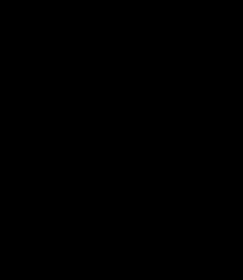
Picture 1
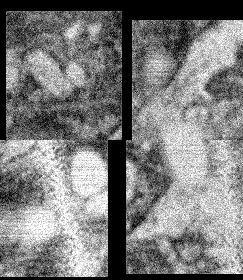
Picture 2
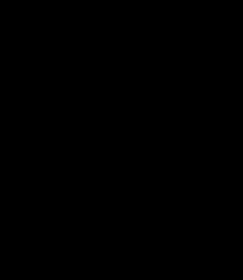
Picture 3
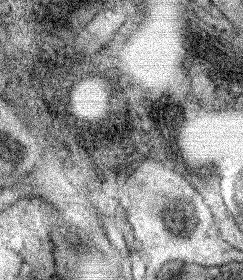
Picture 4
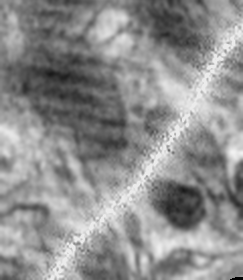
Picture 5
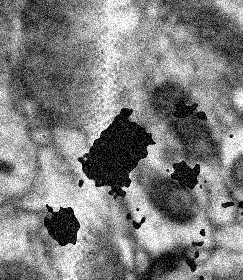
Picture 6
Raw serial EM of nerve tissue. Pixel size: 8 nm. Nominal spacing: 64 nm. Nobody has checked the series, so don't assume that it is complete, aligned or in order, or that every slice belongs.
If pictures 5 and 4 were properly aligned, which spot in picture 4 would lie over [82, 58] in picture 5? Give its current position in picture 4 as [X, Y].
[87, 49]

